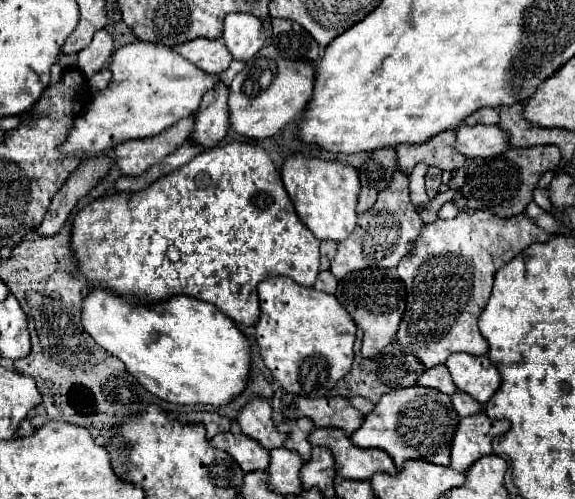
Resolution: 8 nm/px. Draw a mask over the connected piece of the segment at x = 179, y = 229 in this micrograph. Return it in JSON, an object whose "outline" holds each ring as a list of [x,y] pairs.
{"outline":[[[233,142],[233,144],[225,144],[225,146],[215,146],[213,150],[205,150],[205,152],[197,154],[189,164],[177,168],[175,172],[167,174],[165,178],[159,178],[157,182],[153,182],[149,188],[145,188],[141,192],[113,194],[113,196],[105,196],[105,198],[95,200],[91,206],[83,208],[75,216],[75,222],[73,222],[73,228],[71,228],[71,252],[77,258],[79,270],[83,272],[83,276],[87,278],[87,284],[91,288],[105,288],[105,290],[109,290],[109,292],[113,292],[113,294],[117,294],[117,296],[121,296],[129,302],[143,304],[143,306],[159,304],[159,302],[165,302],[172,296],[185,294],[185,296],[215,304],[233,322],[245,324],[245,326],[253,326],[259,320],[261,310],[259,310],[257,284],[261,280],[265,280],[269,276],[287,276],[293,278],[301,286],[313,287],[315,278],[319,274],[319,240],[313,238],[313,234],[305,228],[303,222],[299,222],[299,216],[293,210],[293,204],[291,204],[291,200],[289,200],[289,196],[283,188],[281,176],[279,176],[277,168],[273,166],[269,154],[261,146],[243,144],[243,142]]]}

